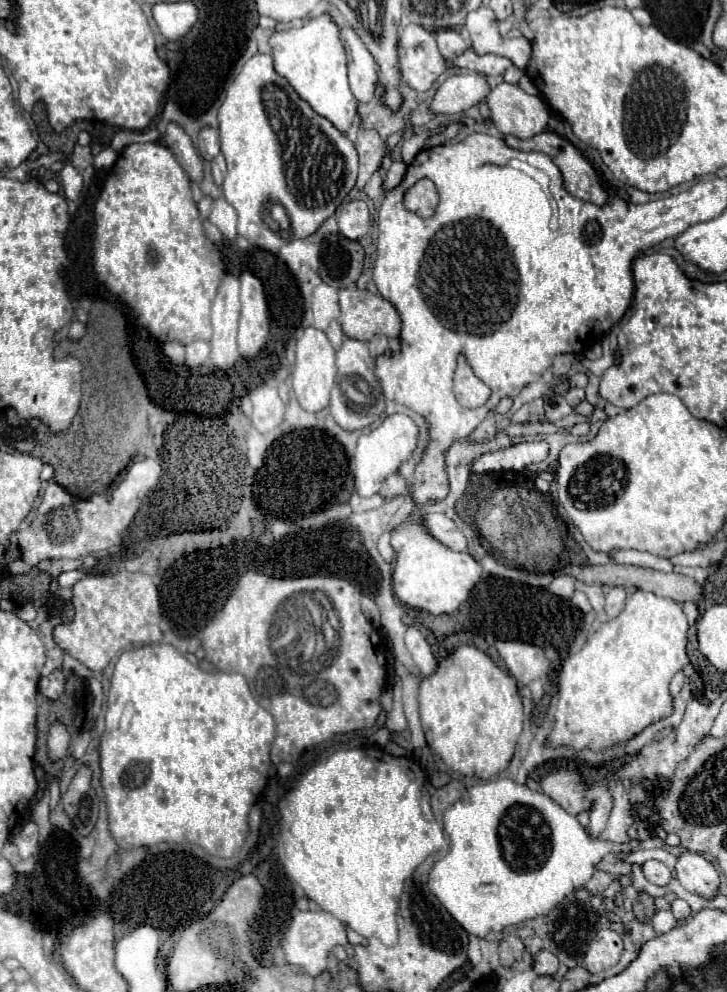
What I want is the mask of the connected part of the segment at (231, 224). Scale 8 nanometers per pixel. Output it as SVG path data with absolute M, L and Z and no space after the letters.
M225 198L213 200L213 210L211 210L209 222L215 224L227 240L235 242L235 238L237 238L237 212L235 212L235 208L231 208L231 204L227 204Z

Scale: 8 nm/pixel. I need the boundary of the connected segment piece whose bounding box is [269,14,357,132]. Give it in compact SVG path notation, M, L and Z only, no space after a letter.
M321 14L307 20L305 26L273 32L269 44L273 48L275 70L289 80L295 92L307 100L317 114L331 120L341 132L347 132L357 114L357 100L347 84L347 56L333 18Z

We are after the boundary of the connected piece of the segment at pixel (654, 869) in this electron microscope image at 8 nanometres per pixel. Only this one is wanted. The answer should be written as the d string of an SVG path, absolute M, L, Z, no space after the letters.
M647 860L645 864L641 864L641 870L645 874L645 878L657 886L665 886L671 880L671 872L663 862L657 860Z

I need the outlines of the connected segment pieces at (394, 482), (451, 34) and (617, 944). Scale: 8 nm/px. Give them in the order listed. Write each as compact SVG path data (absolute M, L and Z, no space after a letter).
M399 474L389 476L389 478L383 482L381 490L379 490L379 494L381 494L381 496L387 496L387 498L399 496L399 494L405 494L405 492L407 492L407 490L405 490L405 480L403 480Z
M439 30L435 38L439 44L439 52L445 60L455 60L461 52L467 50L467 42L457 30Z
M599 930L585 954L585 968L591 974L601 974L603 970L619 962L621 952L623 952L621 936L613 930Z

